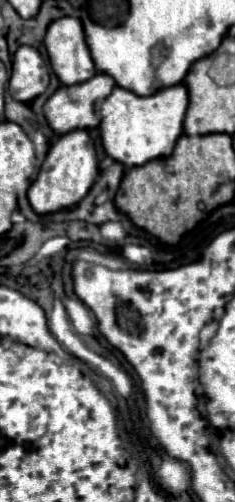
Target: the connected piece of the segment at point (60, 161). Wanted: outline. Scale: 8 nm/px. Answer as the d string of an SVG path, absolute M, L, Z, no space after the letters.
M85 130L63 134L51 146L37 180L31 184L27 192L29 204L37 214L51 214L69 208L87 196L97 176L99 176L98 160L93 144L89 140L89 134Z

